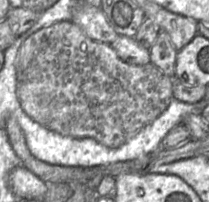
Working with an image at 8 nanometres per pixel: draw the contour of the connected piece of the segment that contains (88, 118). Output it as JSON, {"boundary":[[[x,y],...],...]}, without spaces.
{"boundary":[[[60,21],[43,27],[30,35],[22,44],[16,59],[17,96],[21,107],[34,121],[44,127],[56,131],[64,136],[74,138],[93,138],[103,145],[116,148],[133,138],[142,128],[156,120],[174,99],[173,82],[175,77],[170,77],[153,63],[134,65],[122,60],[111,44],[95,41],[89,38],[82,29],[73,21]]]}

